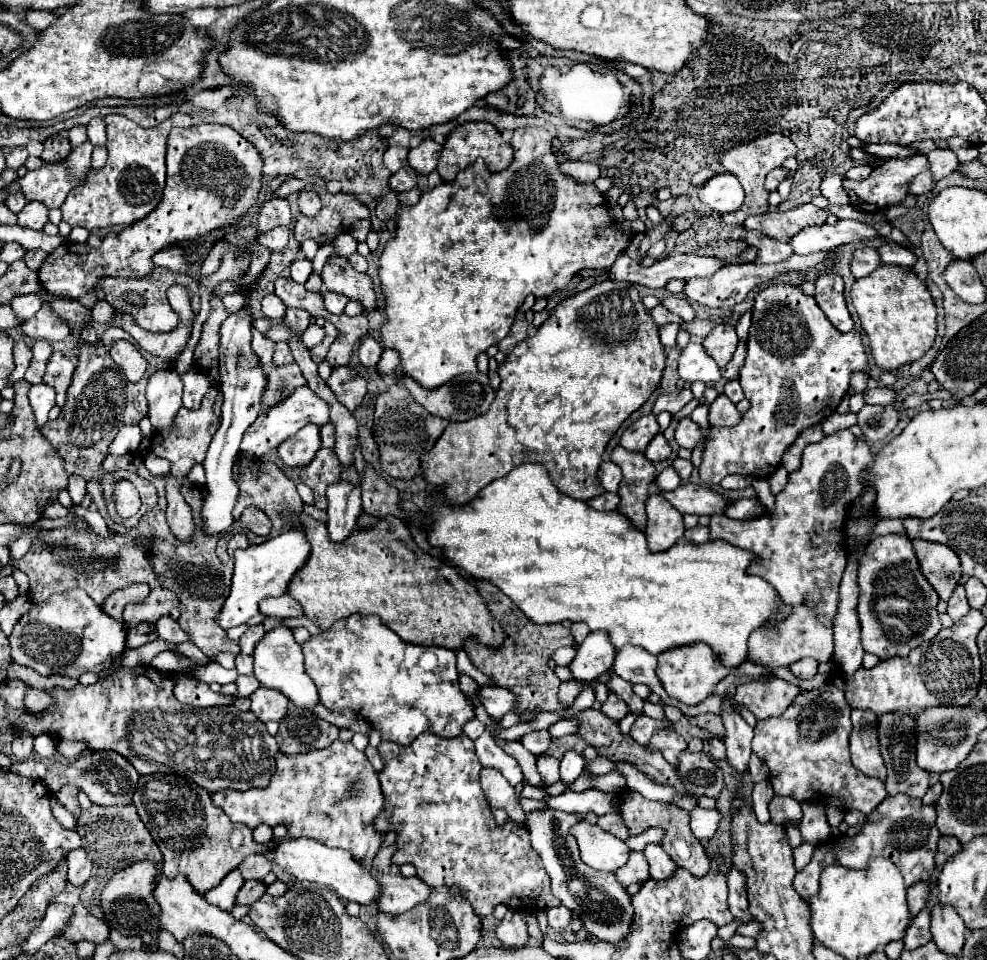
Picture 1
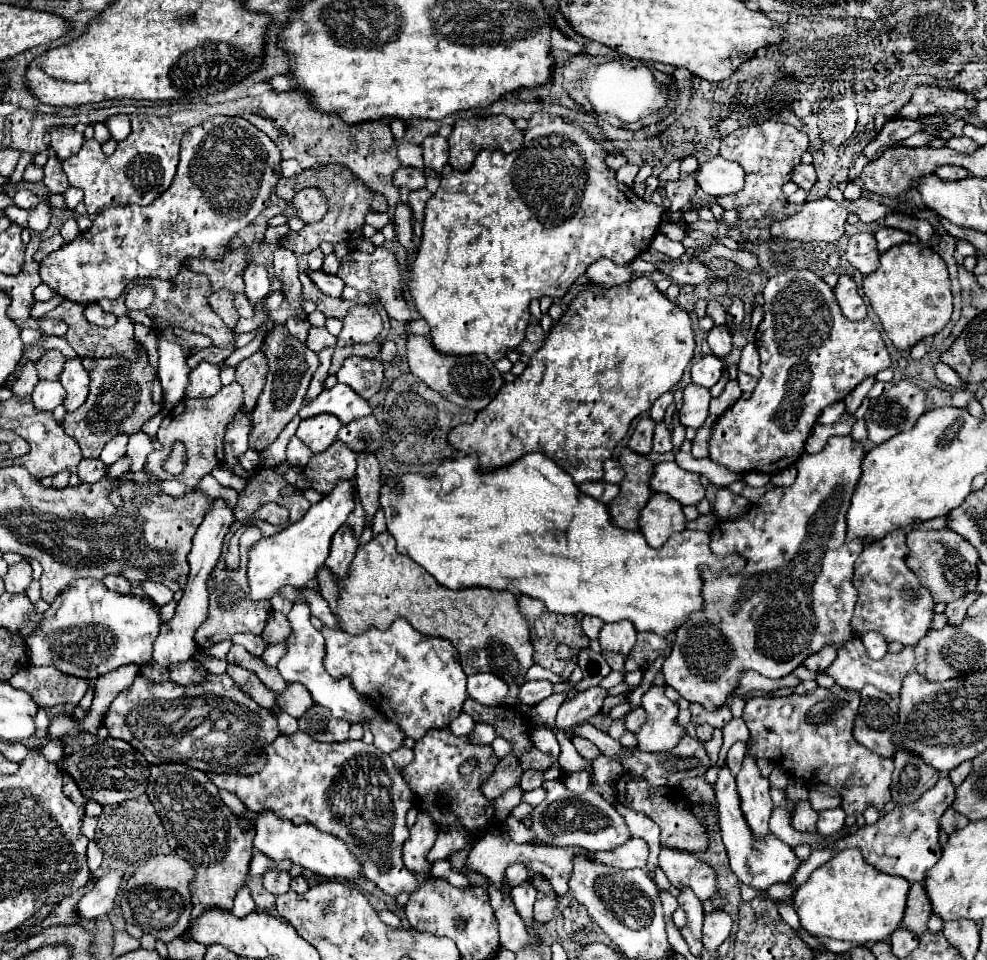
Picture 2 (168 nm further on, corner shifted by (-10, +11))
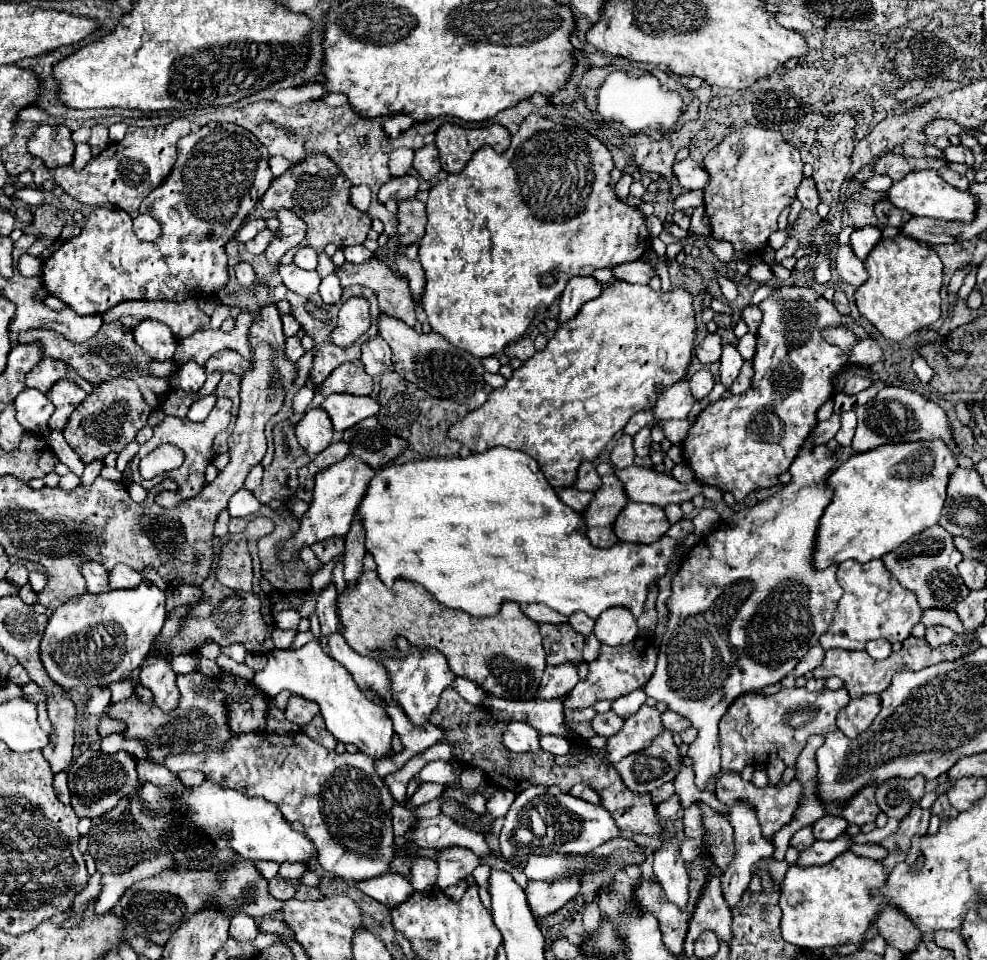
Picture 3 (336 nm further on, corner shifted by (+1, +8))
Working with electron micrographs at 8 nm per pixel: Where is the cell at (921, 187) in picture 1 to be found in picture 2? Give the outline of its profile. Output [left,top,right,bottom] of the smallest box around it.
[935,166,967,180]

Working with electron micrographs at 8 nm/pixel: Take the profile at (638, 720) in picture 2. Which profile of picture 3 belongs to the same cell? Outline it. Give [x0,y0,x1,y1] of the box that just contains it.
[590,711,624,737]

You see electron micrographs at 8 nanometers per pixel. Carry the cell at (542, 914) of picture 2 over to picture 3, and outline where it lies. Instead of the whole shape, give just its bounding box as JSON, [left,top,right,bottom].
[524,875,580,919]

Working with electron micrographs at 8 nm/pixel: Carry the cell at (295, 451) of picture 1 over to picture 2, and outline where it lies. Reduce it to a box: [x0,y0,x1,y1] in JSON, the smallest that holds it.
[297,414,341,454]

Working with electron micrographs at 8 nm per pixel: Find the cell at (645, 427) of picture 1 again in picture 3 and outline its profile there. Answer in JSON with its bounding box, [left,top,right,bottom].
[610,435,634,469]

